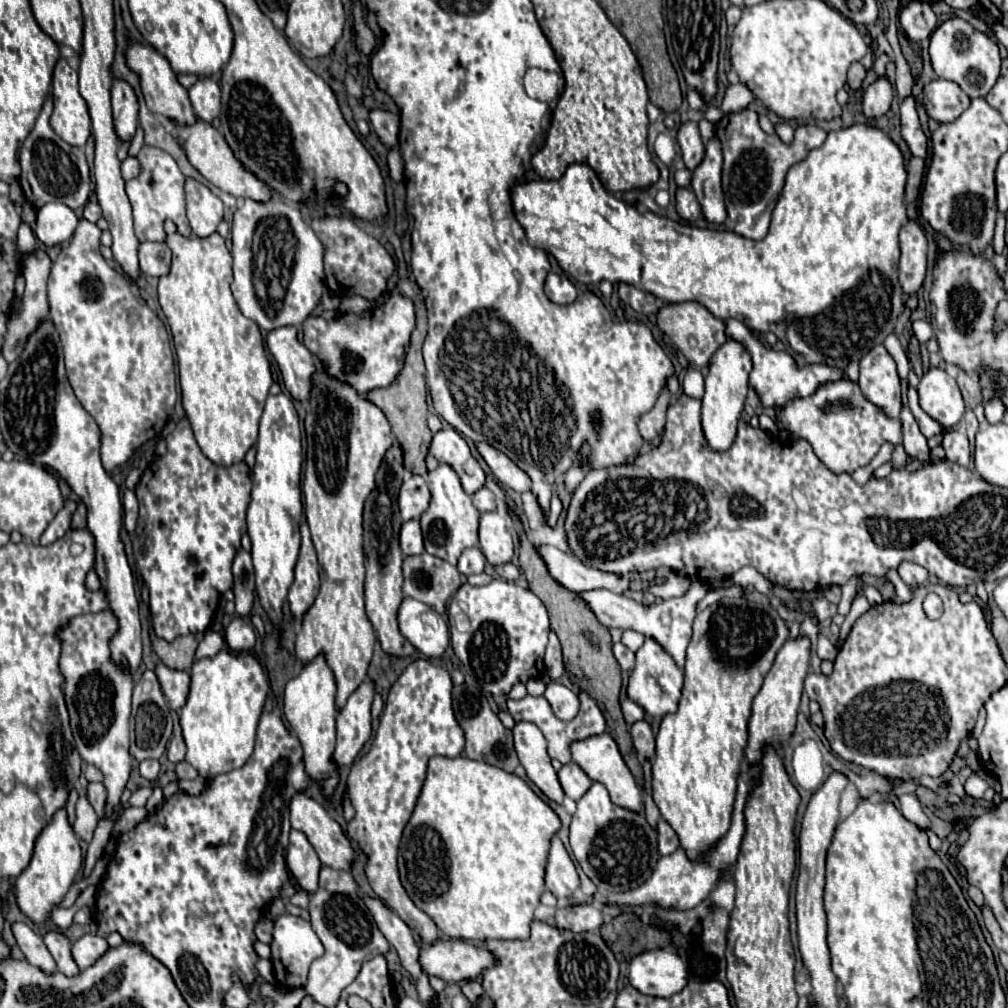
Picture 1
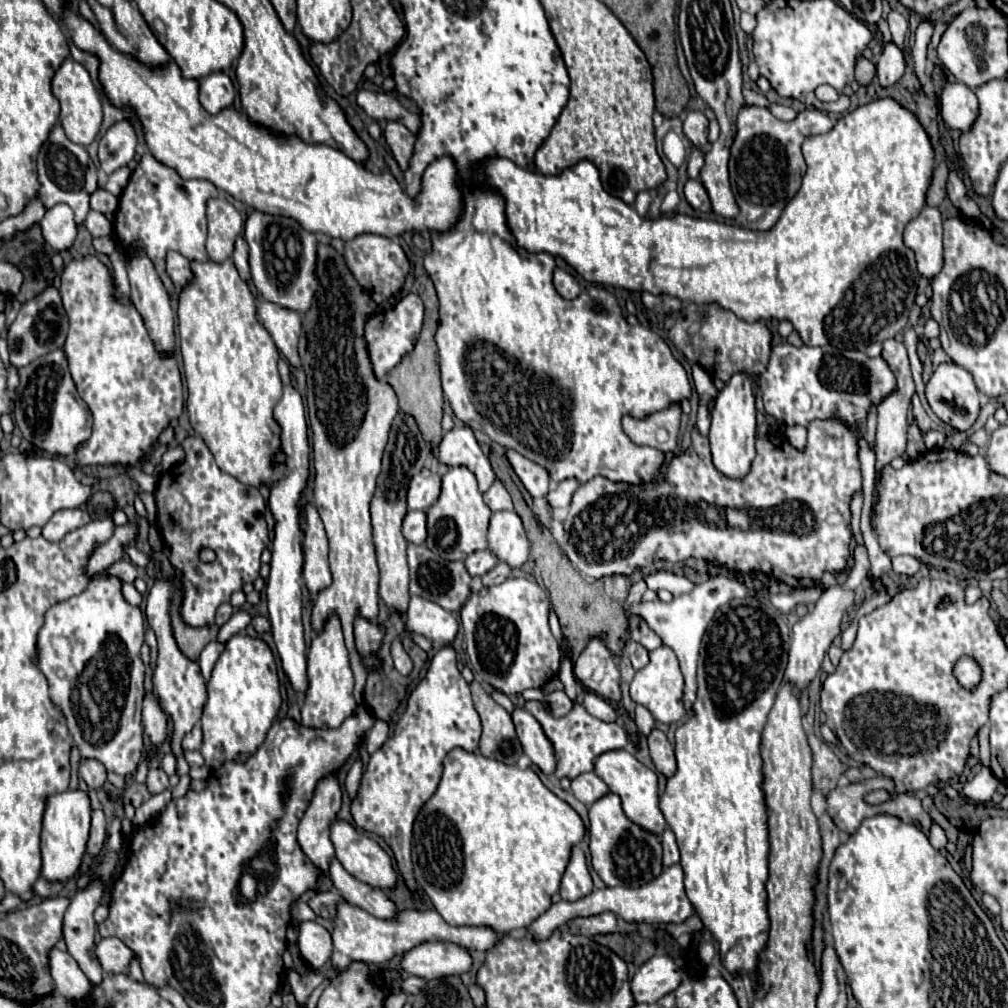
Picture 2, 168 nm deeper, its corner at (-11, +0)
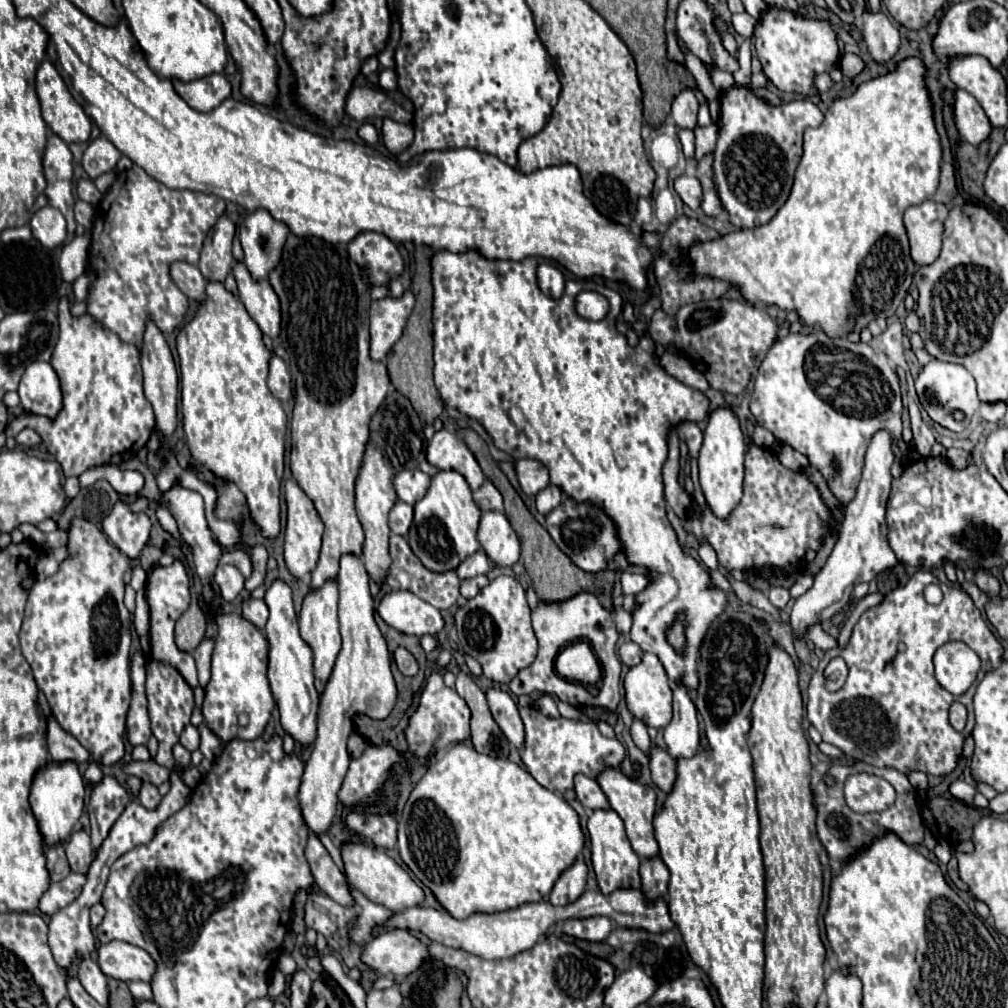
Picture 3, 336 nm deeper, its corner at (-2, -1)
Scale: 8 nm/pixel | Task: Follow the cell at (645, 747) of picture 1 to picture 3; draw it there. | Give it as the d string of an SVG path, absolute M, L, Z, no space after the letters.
M652 747L650 769L652 769L652 781L656 783L656 787L660 787L664 793L670 793L676 783L676 761L668 757L666 751Z

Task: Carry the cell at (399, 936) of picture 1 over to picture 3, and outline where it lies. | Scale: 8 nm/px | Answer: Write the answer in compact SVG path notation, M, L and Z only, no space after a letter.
M308 835L306 843L306 859L312 869L316 885L334 901L352 901L352 895L348 891L346 877L338 871L332 857L328 855L326 847L320 843L316 835Z

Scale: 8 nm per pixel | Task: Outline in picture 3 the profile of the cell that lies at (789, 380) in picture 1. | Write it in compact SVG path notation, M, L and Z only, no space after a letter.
M790 333L784 339L778 339L758 369L754 393L750 399L750 411L756 417L756 423L770 429L770 433L780 443L790 445L798 453L806 455L810 465L814 465L822 473L834 497L844 503L848 503L856 495L864 467L864 453L874 433L888 431L900 455L914 447L914 441L906 443L902 439L902 399L898 375L890 367L888 357L862 341L852 343L844 337L832 339L824 333Z

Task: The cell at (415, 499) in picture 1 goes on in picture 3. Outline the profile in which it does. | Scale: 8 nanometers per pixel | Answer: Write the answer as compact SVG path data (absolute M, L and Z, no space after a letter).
M412 469L412 471L396 473L392 483L394 483L394 489L398 493L398 499L414 505L428 491L430 477L426 473L422 473L420 469Z

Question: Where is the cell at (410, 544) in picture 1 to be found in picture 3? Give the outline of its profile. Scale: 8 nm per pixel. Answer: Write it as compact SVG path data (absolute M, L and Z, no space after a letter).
M396 501L396 505L390 511L390 531L396 535L406 535L410 529L412 517L414 517L412 505L404 501Z

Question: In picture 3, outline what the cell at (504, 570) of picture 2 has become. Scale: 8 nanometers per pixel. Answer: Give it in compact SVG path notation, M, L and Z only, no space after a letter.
M480 575L480 577L472 577L472 579L464 579L460 581L460 595L466 597L466 599L472 599L476 597L476 593L488 583L486 575Z

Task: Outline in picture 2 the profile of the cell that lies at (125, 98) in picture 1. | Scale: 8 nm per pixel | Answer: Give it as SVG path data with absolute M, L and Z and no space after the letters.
M129 120L115 122L99 140L101 170L111 174L121 166L127 166L135 156L137 134Z

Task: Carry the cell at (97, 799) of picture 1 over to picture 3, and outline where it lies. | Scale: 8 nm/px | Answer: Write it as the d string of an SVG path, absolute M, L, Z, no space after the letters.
M48 717L48 753L52 761L86 763L90 759L90 753L70 733L66 733L54 717Z

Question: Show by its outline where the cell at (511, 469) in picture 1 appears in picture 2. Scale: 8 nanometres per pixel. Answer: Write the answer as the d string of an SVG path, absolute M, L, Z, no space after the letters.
M507 450L507 458L509 458L515 474L519 476L519 480L523 482L523 486L527 488L527 492L533 498L547 496L547 492L549 492L549 476L547 476L545 468L541 468L539 464L523 458L515 450Z

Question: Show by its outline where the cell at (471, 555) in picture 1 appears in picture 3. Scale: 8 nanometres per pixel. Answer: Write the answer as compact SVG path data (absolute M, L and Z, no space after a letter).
M480 549L472 557L468 557L466 561L460 563L460 567L456 569L456 575L460 579L470 579L476 575L486 575L488 571L490 571L490 561L488 561L486 553Z

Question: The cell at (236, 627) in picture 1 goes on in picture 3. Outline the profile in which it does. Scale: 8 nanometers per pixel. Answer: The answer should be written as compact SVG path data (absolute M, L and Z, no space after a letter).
M248 599L248 601L244 603L242 615L244 615L248 621L252 621L258 629L264 629L266 619L268 619L268 607L266 607L264 599Z

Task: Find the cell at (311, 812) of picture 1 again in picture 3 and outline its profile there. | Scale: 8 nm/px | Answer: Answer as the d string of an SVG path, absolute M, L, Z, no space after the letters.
M348 843L342 847L342 859L348 881L364 893L370 901L380 903L392 911L404 911L408 907L416 907L424 901L424 891L414 883L414 879L382 849L370 847L364 843Z

